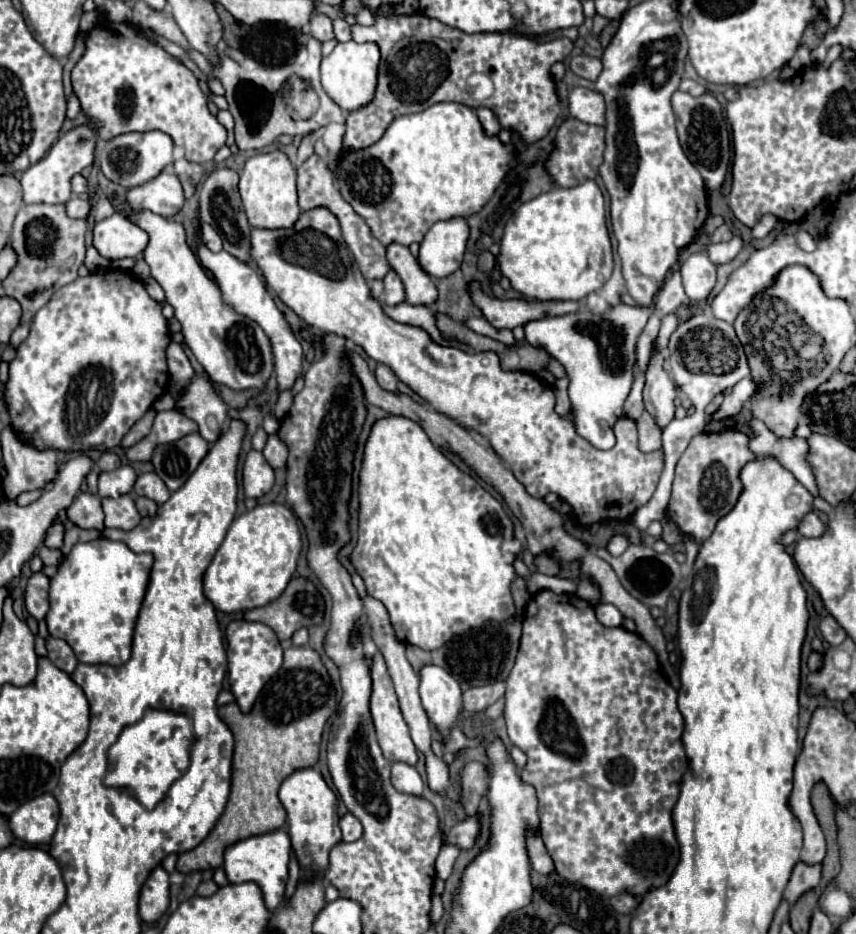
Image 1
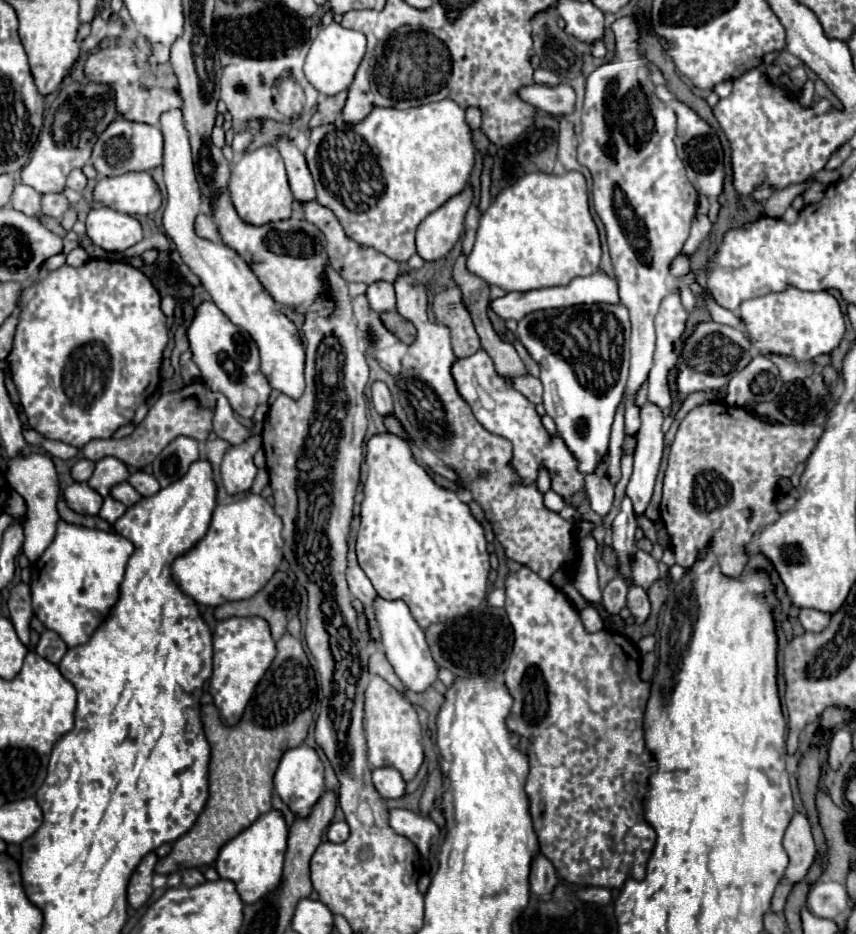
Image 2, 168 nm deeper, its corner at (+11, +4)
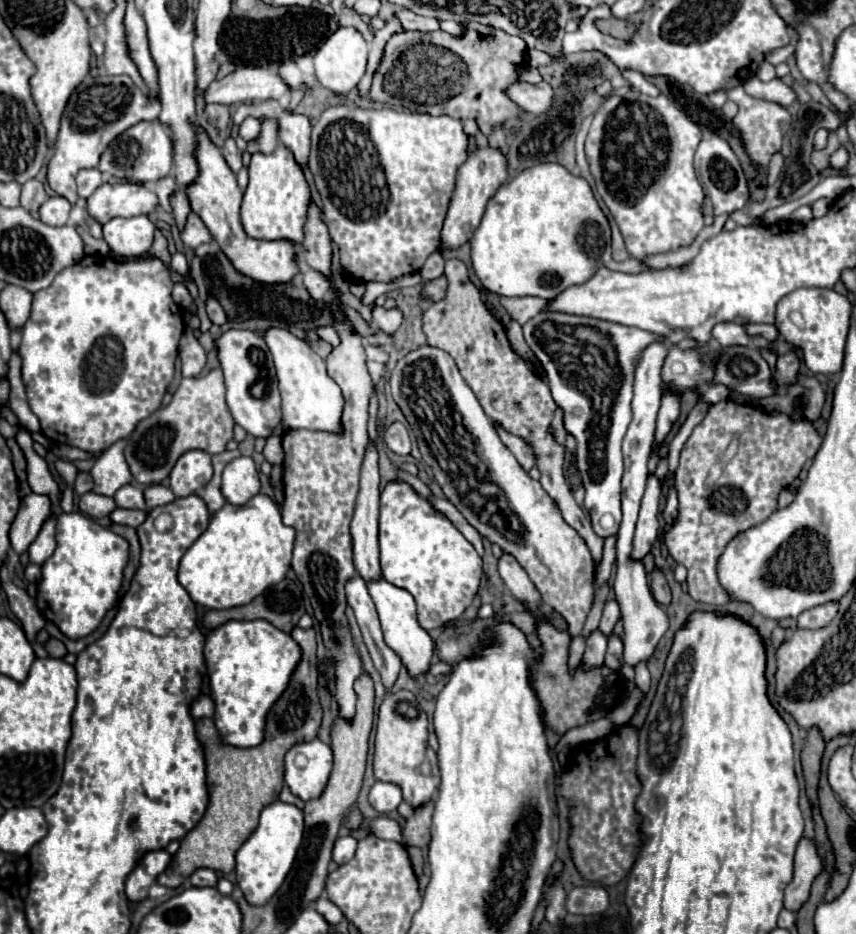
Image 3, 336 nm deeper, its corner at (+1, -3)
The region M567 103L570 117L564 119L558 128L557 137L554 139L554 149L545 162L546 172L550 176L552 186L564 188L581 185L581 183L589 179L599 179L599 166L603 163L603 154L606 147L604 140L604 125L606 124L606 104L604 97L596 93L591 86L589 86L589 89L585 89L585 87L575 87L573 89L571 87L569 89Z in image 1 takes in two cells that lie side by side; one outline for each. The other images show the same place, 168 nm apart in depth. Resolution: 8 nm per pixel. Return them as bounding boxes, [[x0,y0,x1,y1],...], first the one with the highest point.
[[567,86,606,126],[545,116,604,187]]

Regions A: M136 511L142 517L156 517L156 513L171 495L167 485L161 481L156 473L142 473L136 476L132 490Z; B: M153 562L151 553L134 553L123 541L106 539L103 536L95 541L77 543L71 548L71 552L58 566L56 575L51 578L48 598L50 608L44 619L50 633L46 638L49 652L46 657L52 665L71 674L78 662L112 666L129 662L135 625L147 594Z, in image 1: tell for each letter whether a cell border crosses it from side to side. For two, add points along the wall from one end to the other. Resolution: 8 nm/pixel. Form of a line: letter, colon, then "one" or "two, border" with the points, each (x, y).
A: two, border (133, 496), (146, 496), (160, 505)
B: two, border (49, 636), (61, 638), (70, 647), (78, 661)

